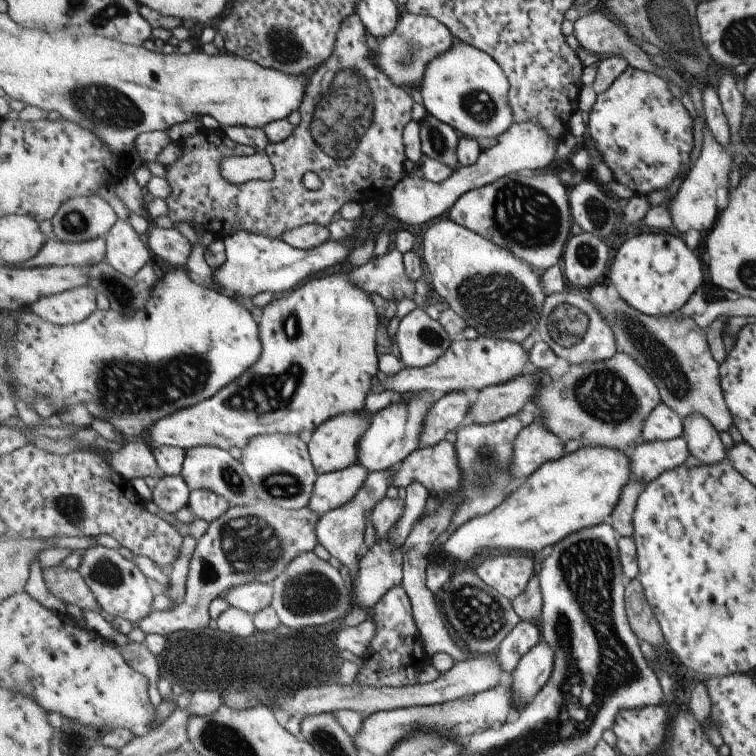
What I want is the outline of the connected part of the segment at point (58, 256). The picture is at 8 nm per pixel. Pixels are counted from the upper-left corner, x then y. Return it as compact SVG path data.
M106 237L87 242L64 242L49 240L38 256L22 265L23 268L72 265L91 267L106 261Z

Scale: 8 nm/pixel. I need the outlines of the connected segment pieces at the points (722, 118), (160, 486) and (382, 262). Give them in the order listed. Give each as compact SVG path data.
M705 87L701 92L706 125L713 132L717 141L726 147L731 144L733 134L731 134L731 124L725 115L718 89Z
M167 475L161 477L152 490L152 500L160 510L175 516L190 505L191 493L192 489L182 475Z
M397 249L387 251L383 256L373 256L368 264L349 271L349 276L355 286L397 304L403 298L414 300L417 294L416 281L407 275L404 256Z

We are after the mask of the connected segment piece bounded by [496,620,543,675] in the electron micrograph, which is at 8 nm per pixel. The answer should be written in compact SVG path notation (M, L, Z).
M522 620L521 624L517 624L517 628L513 628L513 632L505 638L496 652L505 673L513 674L517 670L521 658L542 641L540 626L535 626L529 620Z

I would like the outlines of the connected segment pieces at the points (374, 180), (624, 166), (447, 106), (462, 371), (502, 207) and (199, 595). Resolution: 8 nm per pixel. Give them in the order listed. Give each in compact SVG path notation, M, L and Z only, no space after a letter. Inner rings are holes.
M351 14L345 23L342 24L342 30L338 34L338 43L334 50L334 55L331 56L330 60L327 60L321 67L315 69L310 74L309 81L309 91L305 100L303 100L303 106L300 108L300 114L302 116L302 121L294 128L294 134L288 140L284 142L270 143L266 148L264 153L269 156L271 164L274 166L273 174L270 178L266 180L262 179L252 179L248 182L241 184L231 184L223 178L221 174L221 162L225 160L225 156L243 156L249 157L254 156L257 151L249 146L242 146L233 142L231 138L225 134L224 130L208 130L204 126L199 128L197 134L189 136L187 138L181 139L179 141L179 146L181 156L175 160L171 166L166 168L167 172L165 174L165 180L171 188L169 196L165 198L165 202L169 204L169 215L168 217L173 222L174 227L179 226L179 222L187 222L187 224L195 224L204 228L207 233L213 233L216 236L229 237L235 235L235 232L251 232L263 236L267 236L273 239L281 239L283 234L291 232L305 224L321 224L323 226L329 227L329 224L333 222L333 216L347 204L347 202L355 202L363 206L371 200L384 203L386 200L389 200L392 196L392 192L395 189L395 186L398 186L404 179L407 177L407 172L405 172L405 161L408 160L406 156L406 149L404 146L404 130L407 127L407 124L411 123L411 112L413 112L413 104L415 100L411 97L411 92L404 86L397 86L383 70L379 70L375 64L373 64L371 48L367 46L367 30L363 24L361 17L357 14ZM307 172L315 172L322 180L323 186L320 190L309 190L305 184L303 184L303 176Z
M630 67L611 84L607 92L599 95L593 110L589 112L586 135L597 142L599 152L603 154L603 163L615 174L615 182L629 188L634 195L648 196L651 192L667 190L667 186L679 175L686 179L691 172L691 151L695 146L693 124L695 118L687 112L681 100L673 96L666 79L643 70Z
M461 41L427 66L425 78L419 87L427 113L449 124L459 134L475 140L498 139L514 126L510 90L510 78L502 66L487 52Z
M459 337L453 340L449 351L434 364L425 367L402 368L397 374L387 376L382 386L383 390L397 392L400 396L423 391L431 391L437 396L445 396L454 391L465 391L474 395L483 388L514 380L532 361L531 353L525 350L519 342L489 337L478 337L475 340Z
M526 172L509 174L483 188L467 192L455 202L455 206L446 216L457 224L493 240L501 248L509 248L509 252L519 256L523 262L531 264L539 273L547 272L553 266L562 265L562 257L566 253L566 247L571 238L571 227L574 223L569 192L558 176L553 174L535 174L534 176Z
M258 501L254 505L233 507L224 516L208 524L208 529L199 538L190 563L190 572L187 580L185 601L170 611L162 611L151 614L147 619L141 620L139 628L145 634L161 634L168 636L181 630L197 630L197 628L209 627L209 606L211 602L223 594L227 594L231 588L249 584L249 582L271 583L279 574L287 570L287 564L295 560L303 552L312 552L317 548L317 522L320 514L313 512L311 508L292 510L281 506L271 505Z

